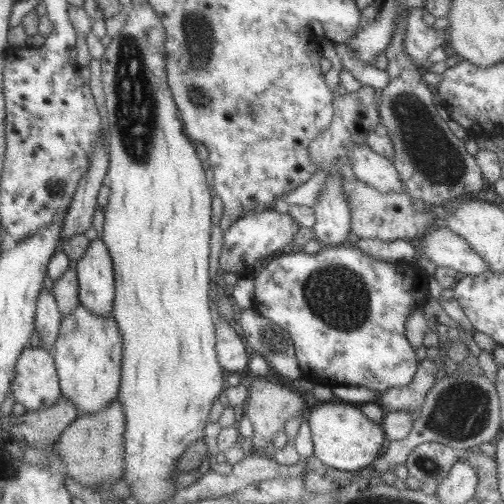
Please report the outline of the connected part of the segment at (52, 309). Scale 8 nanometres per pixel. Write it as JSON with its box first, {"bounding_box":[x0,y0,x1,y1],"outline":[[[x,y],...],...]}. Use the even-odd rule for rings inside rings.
{"bounding_box":[34,290,62,350],"outline":[[[41,290],[34,311],[34,330],[41,339],[41,347],[47,350],[54,346],[62,318],[51,290]]]}

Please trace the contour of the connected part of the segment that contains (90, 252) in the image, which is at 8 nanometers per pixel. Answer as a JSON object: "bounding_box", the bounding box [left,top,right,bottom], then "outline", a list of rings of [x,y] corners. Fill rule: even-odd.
{"bounding_box":[75,239,114,316],"outline":[[[94,239],[89,242],[85,253],[75,264],[75,273],[78,281],[78,302],[90,314],[96,316],[108,316],[112,311],[114,302],[114,271],[111,257],[101,239]]]}

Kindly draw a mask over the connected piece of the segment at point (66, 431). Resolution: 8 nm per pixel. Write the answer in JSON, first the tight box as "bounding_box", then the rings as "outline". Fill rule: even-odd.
{"bounding_box":[56,398,125,488],"outline":[[[117,398],[97,413],[85,413],[73,419],[61,431],[56,449],[67,476],[90,488],[121,480],[124,466],[124,430],[125,417]]]}

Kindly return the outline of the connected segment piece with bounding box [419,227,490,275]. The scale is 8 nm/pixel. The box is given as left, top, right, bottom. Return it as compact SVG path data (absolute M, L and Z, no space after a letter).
M439 227L426 231L419 246L423 247L423 254L436 268L453 268L462 275L477 275L490 271L483 258L447 228Z

